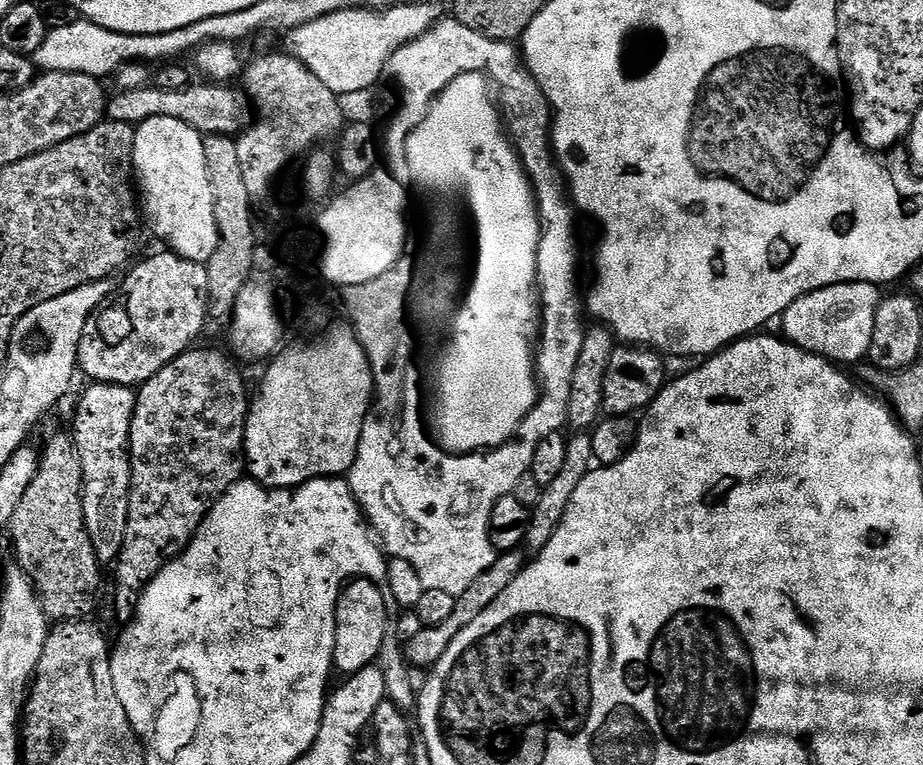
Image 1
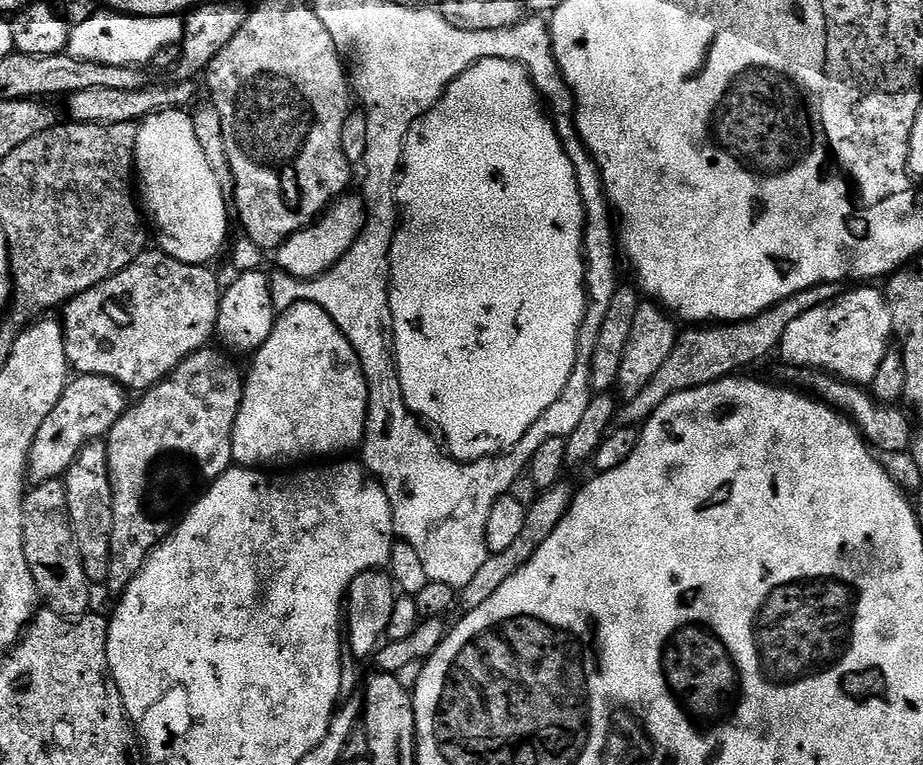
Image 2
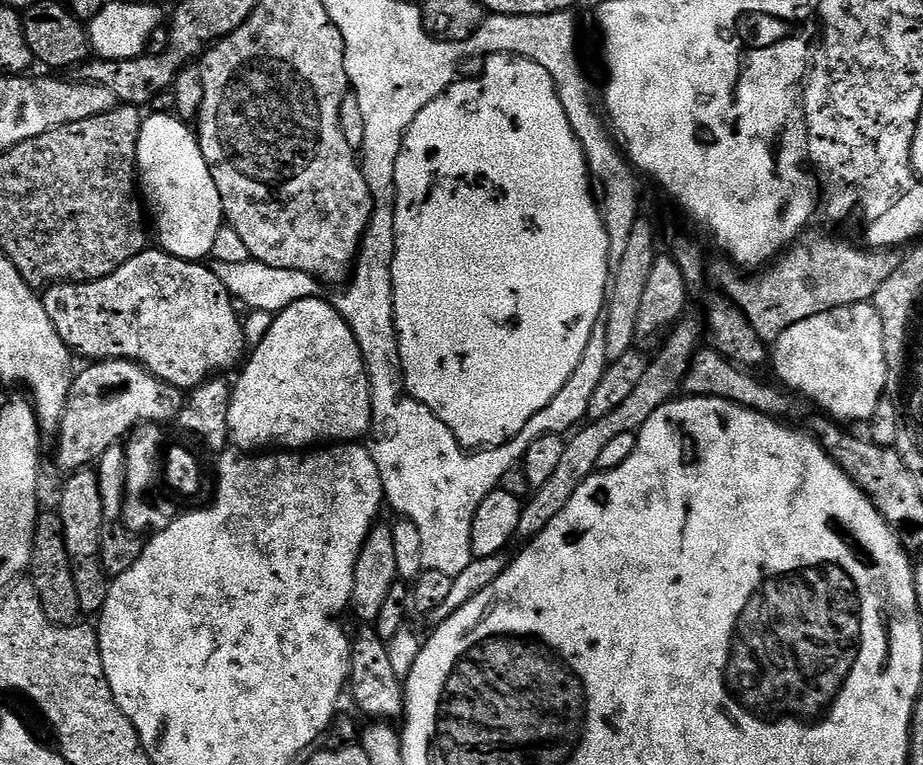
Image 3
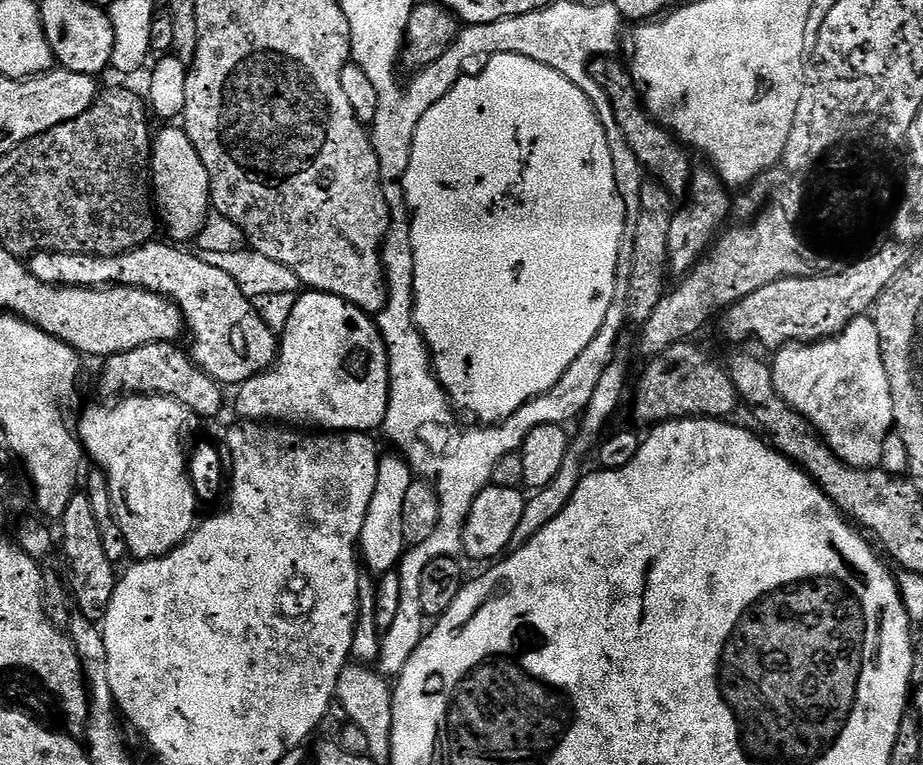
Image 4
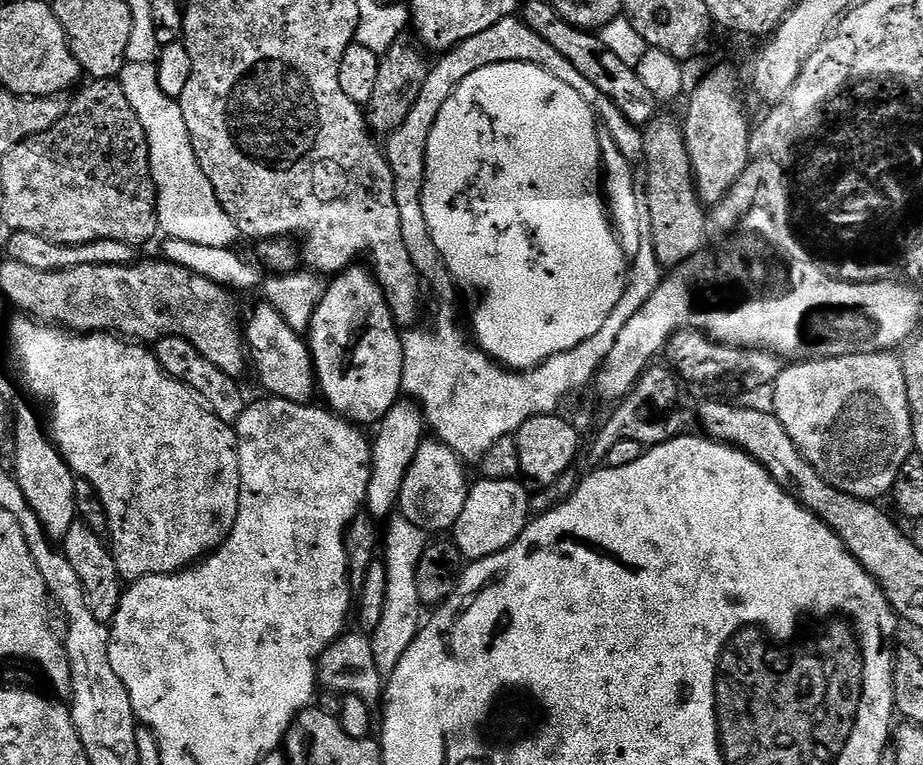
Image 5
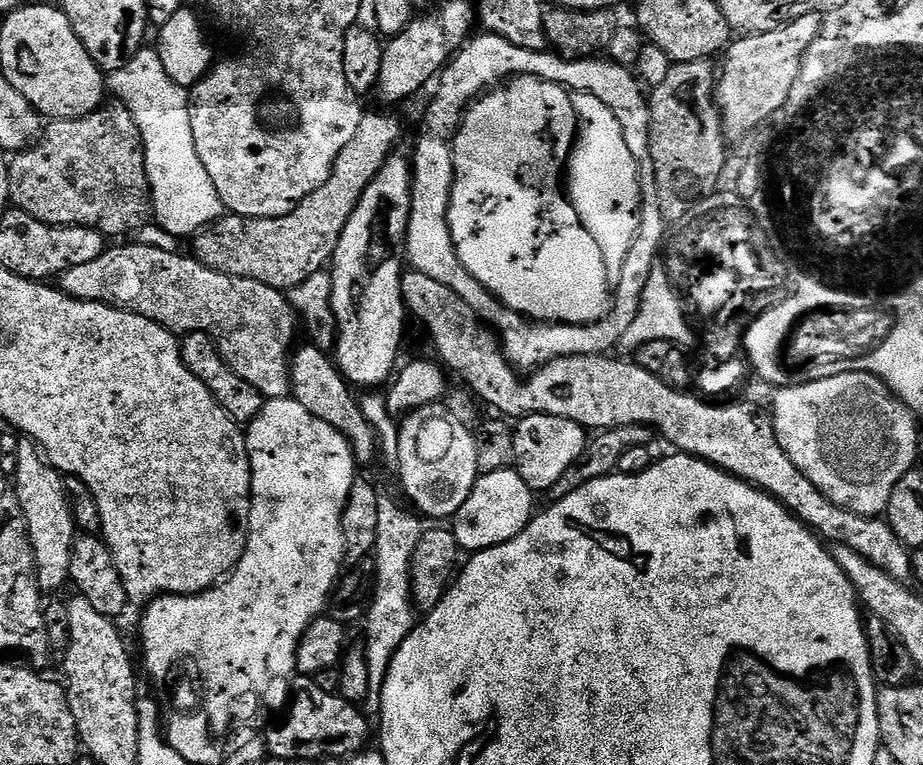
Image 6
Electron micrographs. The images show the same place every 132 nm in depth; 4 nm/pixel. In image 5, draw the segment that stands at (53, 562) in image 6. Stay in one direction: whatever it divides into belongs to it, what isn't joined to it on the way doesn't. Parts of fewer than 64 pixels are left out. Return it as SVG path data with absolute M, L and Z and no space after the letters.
M32 412L15 413L10 425L10 435L17 444L17 468L15 472L18 486L22 486L22 494L26 494L26 502L38 514L45 532L53 541L63 541L72 524L77 523L76 503L74 502L74 486L77 477L74 475L60 449L46 435L46 428Z

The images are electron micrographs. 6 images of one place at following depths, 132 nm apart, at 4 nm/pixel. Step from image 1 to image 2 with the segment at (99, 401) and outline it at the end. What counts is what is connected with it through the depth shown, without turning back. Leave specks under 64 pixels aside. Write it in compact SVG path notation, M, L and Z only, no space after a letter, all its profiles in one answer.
M107 443L87 444L74 458L63 477L68 503L68 517L72 523L72 533L86 570L89 585L103 585L110 574L110 534L114 514L112 513L112 483L107 458Z

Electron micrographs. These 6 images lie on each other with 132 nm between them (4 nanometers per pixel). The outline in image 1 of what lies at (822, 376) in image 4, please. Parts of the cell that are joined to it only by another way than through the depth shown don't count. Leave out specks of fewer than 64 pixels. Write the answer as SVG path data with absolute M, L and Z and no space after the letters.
M866 282L835 284L814 290L784 311L783 339L837 365L856 364L860 359L863 361L870 350L870 338L874 338L874 314L878 314L881 299L881 289Z

